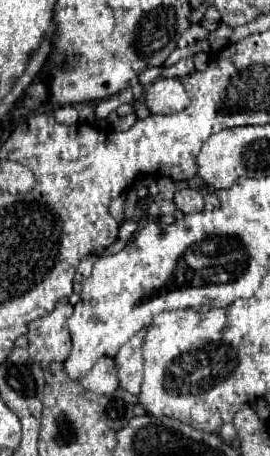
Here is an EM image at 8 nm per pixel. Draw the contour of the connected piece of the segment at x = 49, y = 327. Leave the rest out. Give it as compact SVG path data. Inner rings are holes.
M57 303L55 309L41 319L35 319L27 325L29 355L43 369L53 361L61 363L71 351L71 339L67 329L67 319L71 317L73 307L69 303Z

